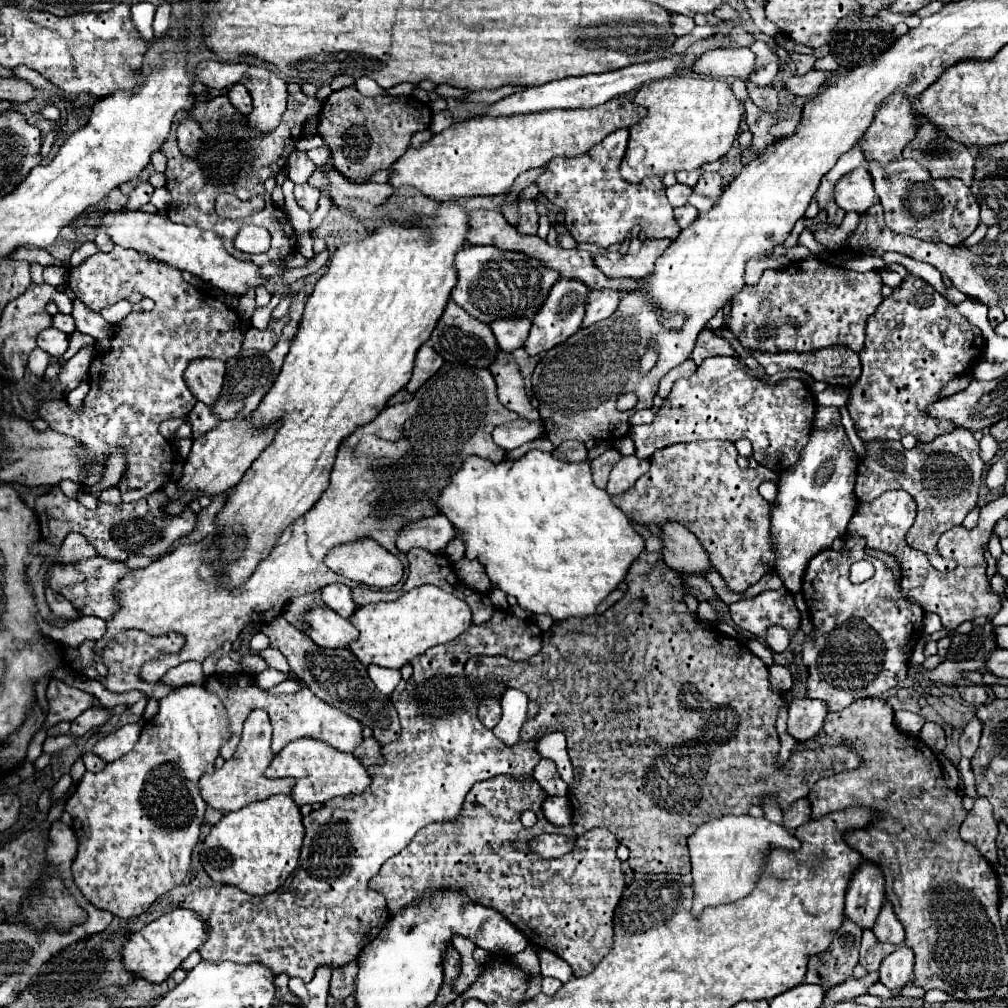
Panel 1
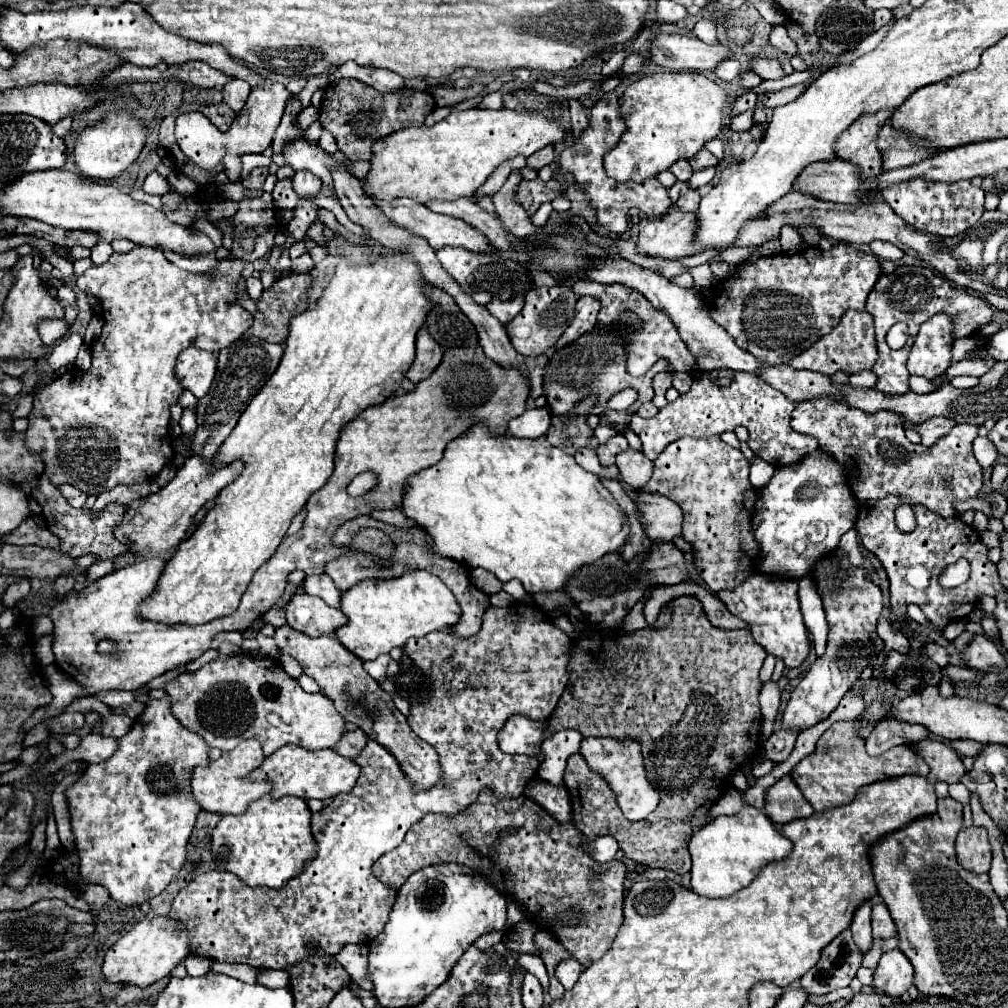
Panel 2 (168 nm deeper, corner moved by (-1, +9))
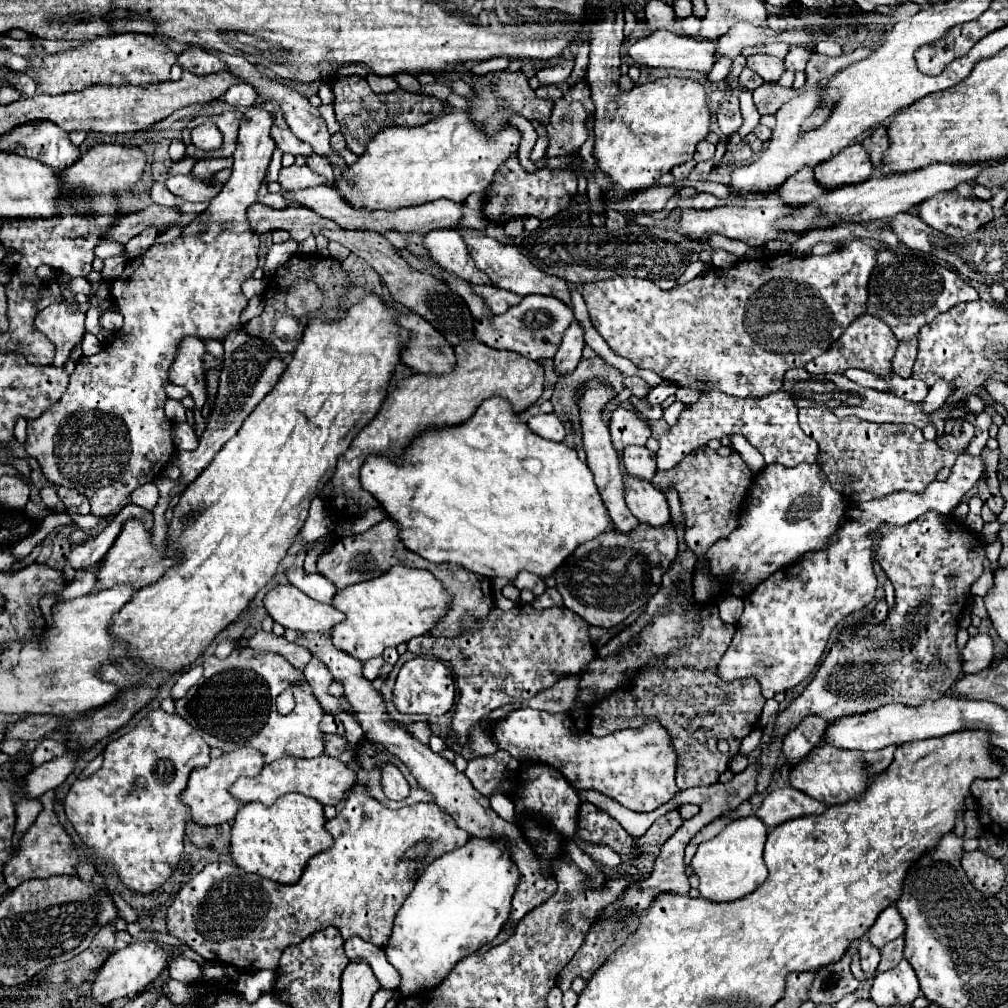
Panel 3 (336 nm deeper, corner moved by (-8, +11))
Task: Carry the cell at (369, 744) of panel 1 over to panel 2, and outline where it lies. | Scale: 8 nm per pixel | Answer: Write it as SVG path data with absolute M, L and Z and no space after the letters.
M355 729L355 731L349 731L349 733L343 733L343 737L339 739L339 743L335 743L333 751L343 755L343 757L349 757L349 759L355 759L361 749L365 747L367 743L367 735L361 731L361 729Z

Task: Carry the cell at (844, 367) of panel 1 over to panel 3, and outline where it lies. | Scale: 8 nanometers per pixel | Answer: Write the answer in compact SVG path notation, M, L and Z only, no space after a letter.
M864 313L848 325L848 329L842 333L842 337L838 341L834 341L834 345L826 353L822 353L814 361L810 361L804 369L808 373L844 373L850 367L858 367L858 369L870 371L874 375L886 375L892 371L890 361L894 357L896 347L898 347L898 339L892 335L888 325L882 319L872 317L870 313Z

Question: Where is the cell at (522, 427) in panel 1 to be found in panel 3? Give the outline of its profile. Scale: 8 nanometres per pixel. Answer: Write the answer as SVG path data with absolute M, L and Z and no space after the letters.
M554 413L534 415L526 421L526 425L530 427L532 433L536 433L544 439L550 439L550 441L562 441L564 439L564 427Z

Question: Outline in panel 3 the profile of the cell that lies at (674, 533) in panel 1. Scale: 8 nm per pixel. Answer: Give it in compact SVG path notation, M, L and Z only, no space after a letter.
M630 475L624 479L624 485L626 485L626 505L640 523L652 527L670 523L668 499L662 491L654 489L652 483L638 481Z

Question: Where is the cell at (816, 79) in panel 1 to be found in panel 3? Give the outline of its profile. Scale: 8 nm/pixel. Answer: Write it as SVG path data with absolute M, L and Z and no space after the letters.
M750 55L746 63L754 73L758 73L764 81L778 81L778 77L786 71L784 61L772 55Z

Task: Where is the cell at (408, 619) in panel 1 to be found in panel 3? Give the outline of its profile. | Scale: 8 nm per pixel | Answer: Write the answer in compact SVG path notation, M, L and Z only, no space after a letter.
M394 565L376 579L338 591L332 605L346 615L346 621L330 631L334 645L360 661L368 661L380 657L386 647L396 647L408 643L412 637L430 633L430 629L448 613L452 595L430 571Z

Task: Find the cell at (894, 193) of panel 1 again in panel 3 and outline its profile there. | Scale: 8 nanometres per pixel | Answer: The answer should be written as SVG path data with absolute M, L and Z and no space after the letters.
M940 191L916 207L924 223L952 237L970 235L994 217L990 201L962 197L954 191Z

